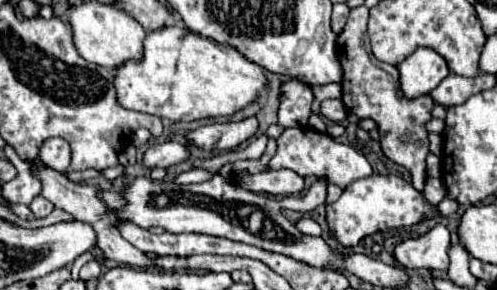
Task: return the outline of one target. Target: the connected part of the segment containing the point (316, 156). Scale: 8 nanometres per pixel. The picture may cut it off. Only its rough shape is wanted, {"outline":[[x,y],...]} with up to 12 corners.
{"outline":[[309,127],[277,139],[269,169],[345,189],[373,173],[357,149]]}

